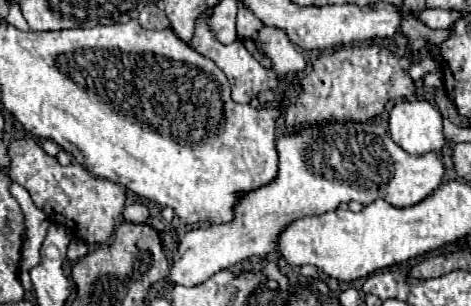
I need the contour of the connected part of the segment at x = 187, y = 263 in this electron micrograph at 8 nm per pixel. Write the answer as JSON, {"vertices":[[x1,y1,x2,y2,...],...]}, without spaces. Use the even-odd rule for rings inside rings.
{"vertices":[[377,123,309,125,295,135,279,137,277,151,277,179,267,187,259,187,259,191,243,195,231,223,201,225,181,239,165,279,167,285,201,285,211,275,253,255,263,257,271,253,279,231,297,217,335,211,341,203,349,201,369,205,381,197,399,209,413,207,429,197,443,181,443,163,435,153,421,157,409,155],[345,181,351,181,351,185]]}

